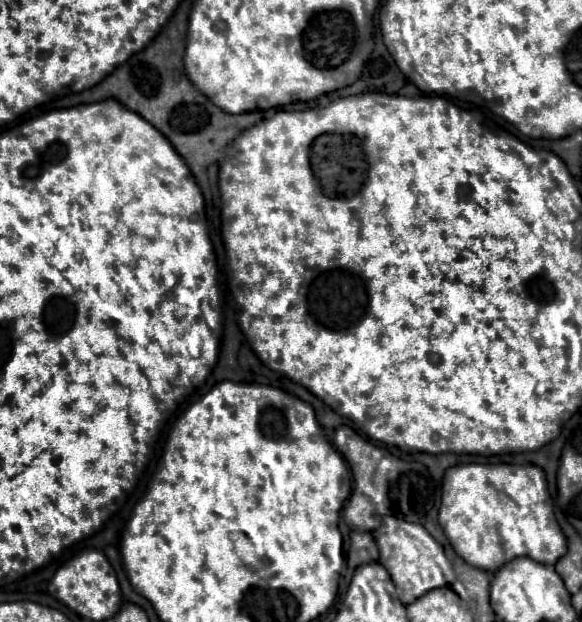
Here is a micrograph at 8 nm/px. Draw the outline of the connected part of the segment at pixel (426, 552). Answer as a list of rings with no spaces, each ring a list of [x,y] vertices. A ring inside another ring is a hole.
[[[385,516],[383,525],[375,533],[377,533],[375,541],[377,541],[379,553],[381,553],[379,563],[383,567],[387,565],[387,573],[391,575],[397,595],[403,605],[413,603],[415,599],[419,599],[423,593],[427,593],[431,589],[449,585],[449,577],[445,573],[453,573],[453,567],[447,561],[443,547],[425,531],[423,525],[409,523],[409,521],[403,521],[395,516]]]

